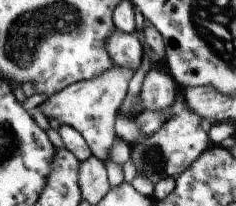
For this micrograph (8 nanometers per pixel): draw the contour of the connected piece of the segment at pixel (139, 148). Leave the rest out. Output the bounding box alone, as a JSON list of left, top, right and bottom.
[130,98,210,185]

